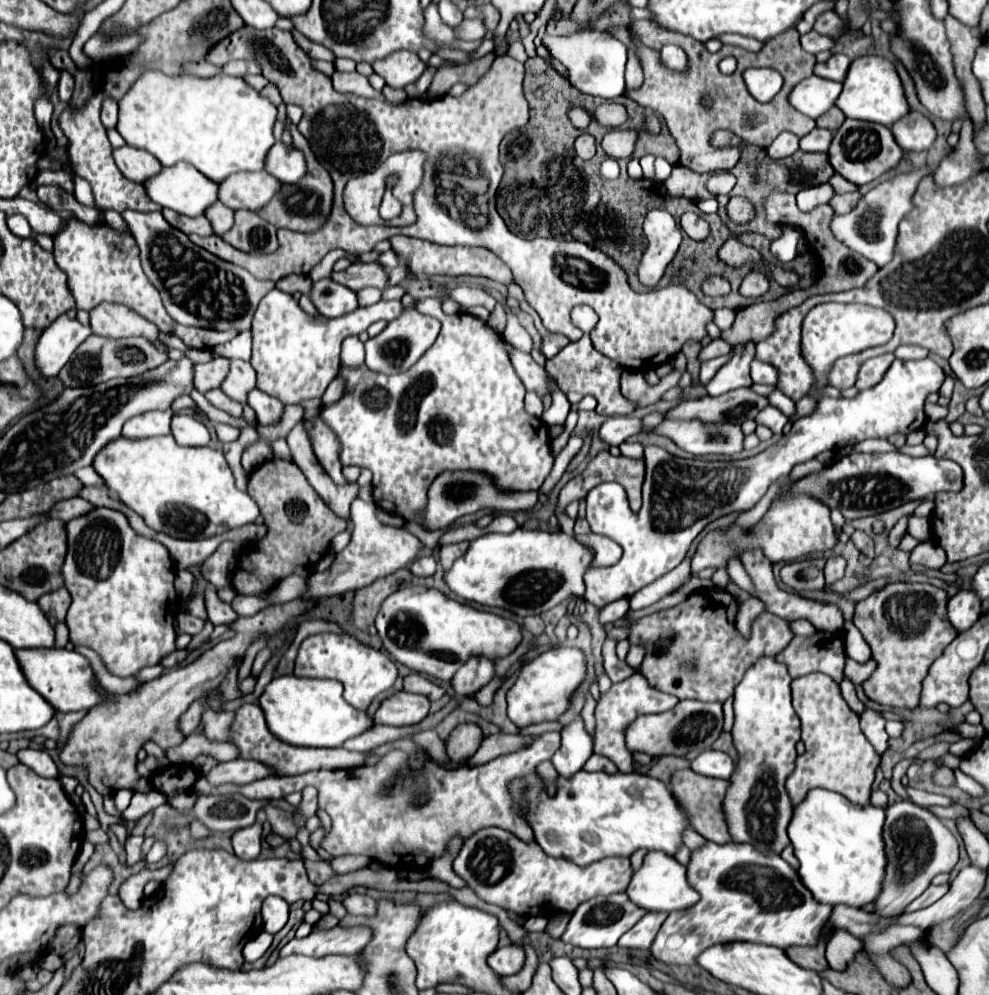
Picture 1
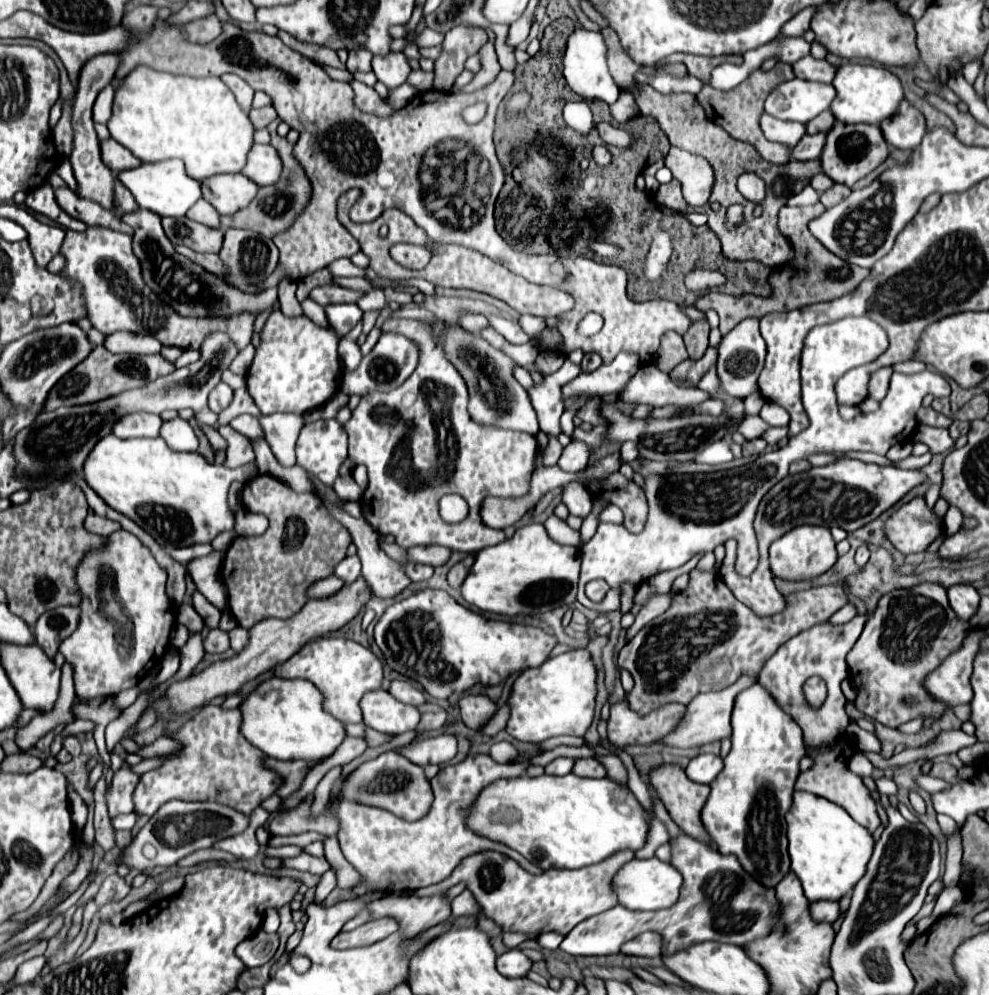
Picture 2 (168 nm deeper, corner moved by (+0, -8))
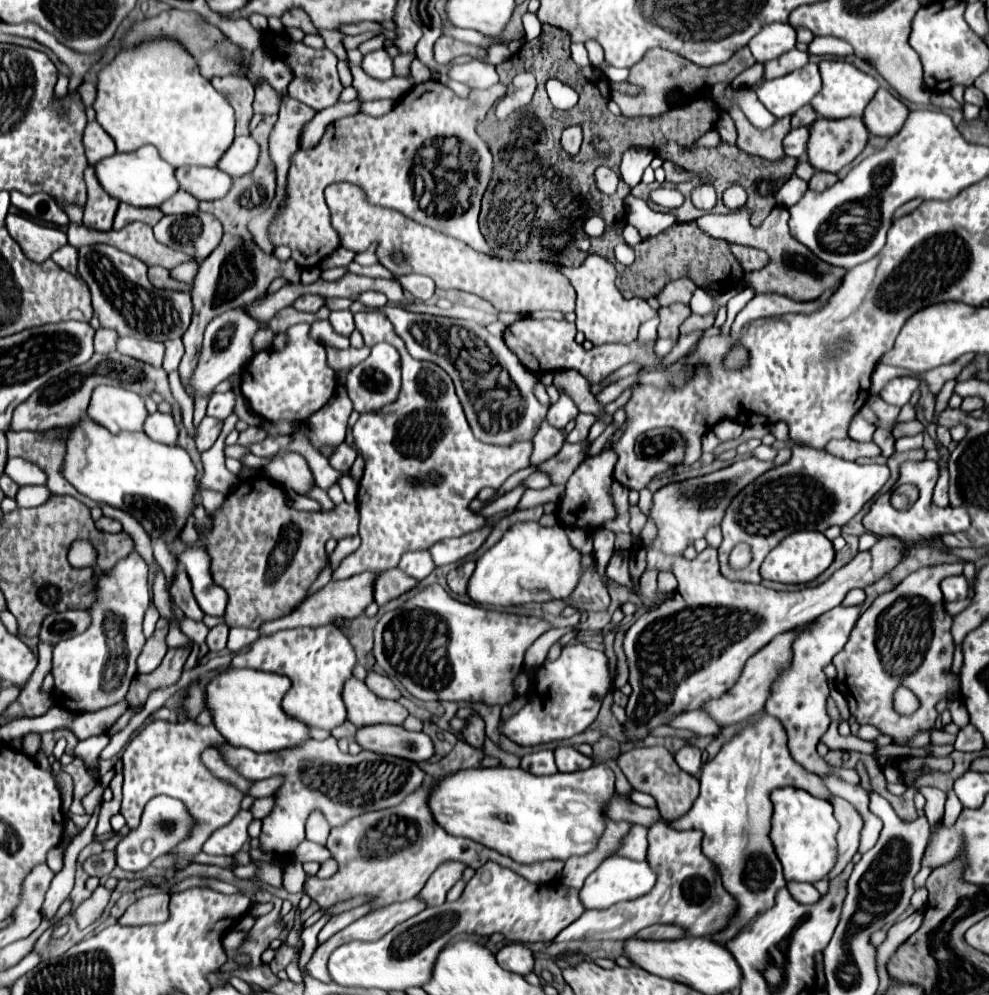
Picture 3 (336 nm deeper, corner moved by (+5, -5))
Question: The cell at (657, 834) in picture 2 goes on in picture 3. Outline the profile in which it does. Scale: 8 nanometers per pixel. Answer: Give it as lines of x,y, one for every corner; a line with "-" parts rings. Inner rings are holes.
762,713
756,721
748,723
746,727
742,727
722,749
720,753
708,761
702,769
702,777
700,777
700,795
696,799
696,803
692,805
694,811
688,811
684,817
676,819
674,823
670,823
670,827
674,829
700,829
703,833
702,851
720,869
722,873
722,881
724,887
728,889
728,893
732,893
740,905
738,915
732,919
732,923
718,935
714,935
714,941
726,943
728,939
732,939
748,921
752,921
756,915
760,915
762,911
766,911
768,907
772,907
774,903
774,895
780,887
786,885
786,879
782,875
782,865
776,857
772,839
770,839
770,829
772,829
772,801
770,801
770,793
778,787
786,787
786,785
798,785
800,789
820,797
820,799
828,799
828,789
822,785
818,775
812,775
810,771
804,771
804,767
800,767
790,751
788,751
788,735
784,731
784,725
768,715

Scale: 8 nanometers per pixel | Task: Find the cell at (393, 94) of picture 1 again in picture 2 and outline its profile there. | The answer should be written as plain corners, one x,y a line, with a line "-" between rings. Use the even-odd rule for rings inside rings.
351,80
349,82
353,92
355,92
355,98
353,98
353,104
357,106
363,112
371,112
381,118
390,116
394,110
373,90
373,88
367,88
365,84
357,82
357,80

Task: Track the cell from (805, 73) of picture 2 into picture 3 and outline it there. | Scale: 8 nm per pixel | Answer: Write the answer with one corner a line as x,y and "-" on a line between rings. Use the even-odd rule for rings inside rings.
792,49
788,53
784,53
782,57
774,59
774,61
768,61
764,65
764,77
766,79
774,79
774,77
782,77
782,75
788,75
804,65
808,65
808,53
804,51
798,51
798,49

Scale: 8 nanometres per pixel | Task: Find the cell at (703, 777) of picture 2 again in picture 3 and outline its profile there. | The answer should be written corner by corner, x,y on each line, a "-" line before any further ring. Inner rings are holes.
682,747
676,755
674,755
676,763
690,775
694,777
700,777
700,771
702,771
702,751
698,747

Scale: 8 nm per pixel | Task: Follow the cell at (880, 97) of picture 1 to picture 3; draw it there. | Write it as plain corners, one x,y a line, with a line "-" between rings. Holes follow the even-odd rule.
822,61
820,63
820,75
822,75
822,91
812,99
814,111
824,119
844,119
844,117
862,117
866,105
872,101
872,97
878,91
878,81
854,67
846,61

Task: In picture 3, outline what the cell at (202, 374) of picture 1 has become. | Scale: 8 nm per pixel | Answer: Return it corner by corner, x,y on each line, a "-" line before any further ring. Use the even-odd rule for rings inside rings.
229,390
222,393
214,393
208,401
208,415
216,419
226,419
235,406
235,392

